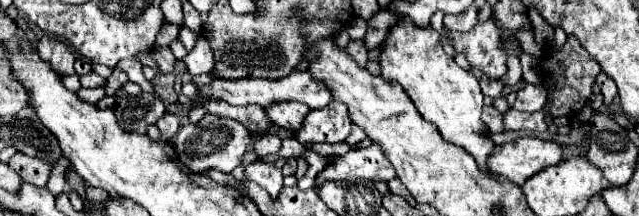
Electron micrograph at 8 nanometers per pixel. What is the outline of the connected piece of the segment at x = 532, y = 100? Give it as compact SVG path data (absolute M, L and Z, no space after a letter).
M523 80L523 88L517 90L517 100L513 104L515 110L523 112L537 112L545 106L547 102L547 90L543 84L529 84Z

